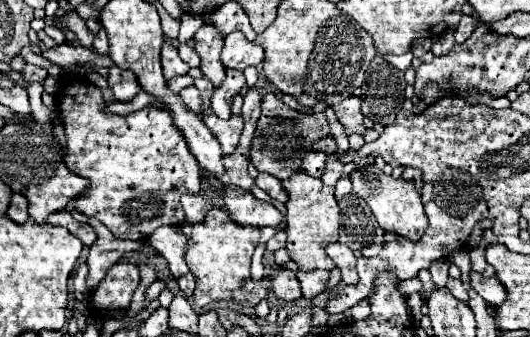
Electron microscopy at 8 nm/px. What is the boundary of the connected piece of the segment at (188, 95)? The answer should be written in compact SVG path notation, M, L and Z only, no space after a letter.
M192 85L192 87L186 87L186 89L182 89L180 91L180 97L182 97L182 101L186 103L186 107L190 109L190 111L194 111L194 113L200 113L200 93L198 93L198 89Z

